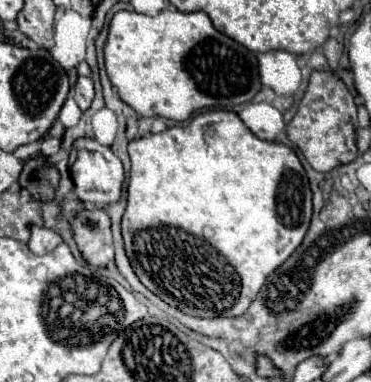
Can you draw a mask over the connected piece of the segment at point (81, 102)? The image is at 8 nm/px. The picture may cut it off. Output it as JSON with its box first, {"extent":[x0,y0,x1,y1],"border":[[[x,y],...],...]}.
{"extent":[75,76,93,112],"border":[[[79,76],[77,84],[75,84],[75,102],[83,112],[91,106],[91,102],[93,102],[93,82],[91,82],[91,78]]]}

